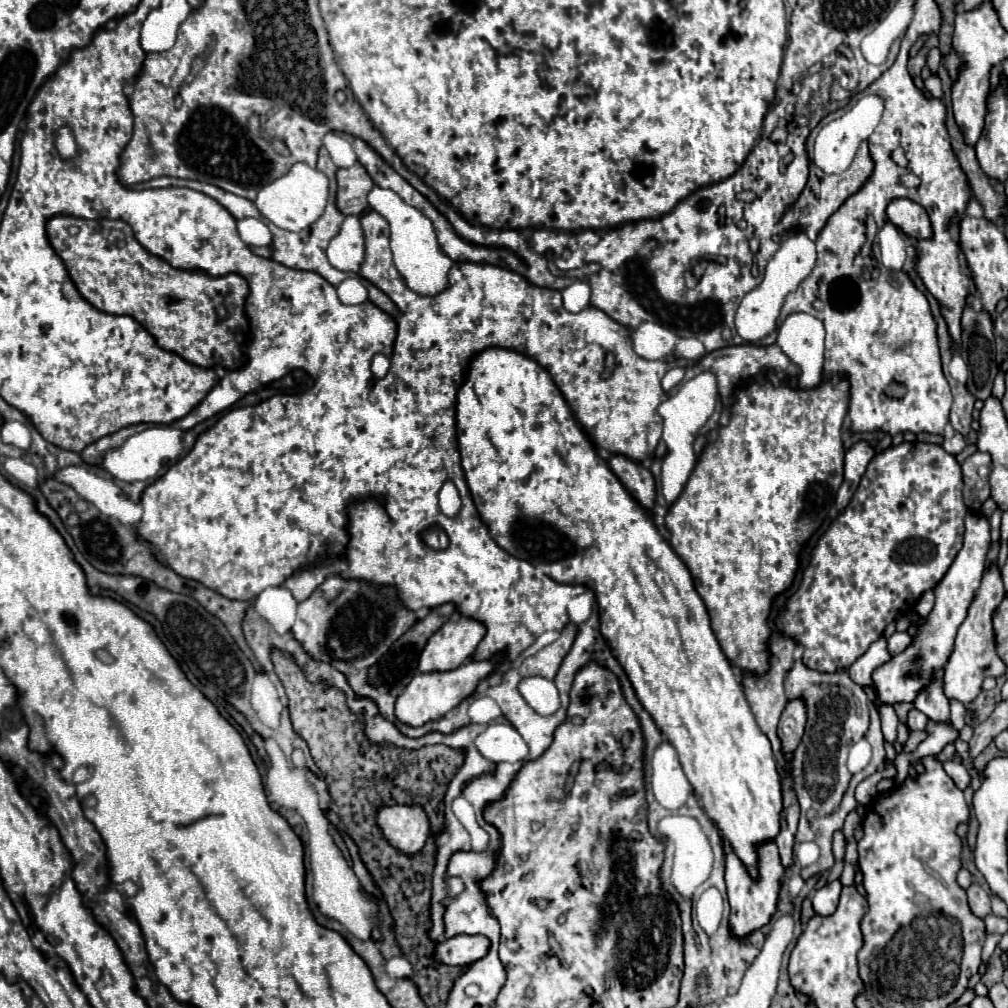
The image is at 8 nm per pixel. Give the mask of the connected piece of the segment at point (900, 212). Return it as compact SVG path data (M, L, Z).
M896 198L886 208L888 220L910 238L930 238L930 220L926 210L910 198Z

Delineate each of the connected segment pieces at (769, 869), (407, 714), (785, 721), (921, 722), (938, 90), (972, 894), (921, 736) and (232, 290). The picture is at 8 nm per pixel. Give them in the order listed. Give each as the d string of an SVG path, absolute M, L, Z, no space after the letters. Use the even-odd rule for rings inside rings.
M768 842L766 846L762 846L762 874L758 882L754 882L746 874L746 868L742 866L742 862L738 862L738 856L734 852L726 854L726 888L728 888L728 902L730 902L728 926L734 938L746 938L772 920L776 912L782 876L784 876L784 868L778 862L778 848L774 842Z
M498 658L484 660L484 662L470 660L470 662L462 664L462 666L458 666L456 670L450 670L450 672L416 674L412 678L412 682L408 684L408 688L396 698L396 704L394 704L396 718L400 722L408 724L408 726L424 726L426 722L442 718L448 710L452 710L454 706L458 706L464 698L468 698L472 694L472 690L476 688L476 684L494 670L496 662L498 662Z
M794 698L788 702L778 724L778 736L782 738L782 748L786 756L790 756L794 746L798 746L804 734L804 724L806 724L806 700Z
M910 710L910 714L908 714L908 728L910 730L924 730L926 726L928 726L928 718L922 712L918 712L918 710Z
M937 74L931 75L929 78L927 78L924 81L924 85L927 91L929 91L934 98L940 98L943 97L942 92L942 85L940 78Z
M972 884L966 892L968 892L970 910L972 910L976 916L984 918L984 916L988 916L988 914L992 912L992 910L990 910L990 896L988 896L988 892L986 892L980 884Z
M913 731L910 733L909 738L906 744L903 746L904 752L912 752L917 746L927 737L927 733L925 731Z
M52 216L46 222L46 234L50 246L66 264L76 290L94 308L114 316L132 316L154 336L160 348L182 356L190 364L202 368L222 364L232 370L244 362L244 342L250 336L244 302L250 290L242 276L210 278L206 272L172 268L142 248L124 220ZM72 224L80 228L78 236L68 234Z

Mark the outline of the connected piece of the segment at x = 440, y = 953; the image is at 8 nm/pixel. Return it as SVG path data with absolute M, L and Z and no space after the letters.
M460 934L444 942L438 942L434 950L434 960L448 966L468 966L470 962L476 962L478 958L486 956L488 946L490 942L486 942L486 938L482 938L480 934Z

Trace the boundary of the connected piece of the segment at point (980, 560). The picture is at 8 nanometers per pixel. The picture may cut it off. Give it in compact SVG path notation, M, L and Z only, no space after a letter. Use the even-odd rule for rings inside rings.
M968 512L966 514L966 532L964 532L964 546L958 552L956 560L952 562L946 576L938 582L934 588L934 608L924 618L924 622L918 626L916 636L912 638L910 646L900 652L898 656L892 656L888 662L878 666L872 674L872 686L878 694L878 700L882 704L900 704L900 702L914 702L920 692L924 692L932 682L934 674L942 670L954 650L954 638L960 628L960 624L966 620L968 608L976 596L976 590L980 588L982 574L984 574L984 562L986 552L990 544L990 524L988 518L980 512Z

